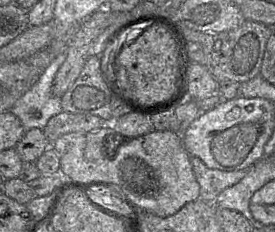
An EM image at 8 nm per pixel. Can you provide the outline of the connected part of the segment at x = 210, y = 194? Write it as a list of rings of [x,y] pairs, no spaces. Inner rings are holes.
[[[191,157],[195,177],[200,186],[200,199],[214,202],[226,188],[243,179],[248,169],[238,171],[222,171],[208,168],[198,157]]]

